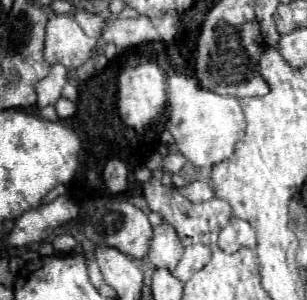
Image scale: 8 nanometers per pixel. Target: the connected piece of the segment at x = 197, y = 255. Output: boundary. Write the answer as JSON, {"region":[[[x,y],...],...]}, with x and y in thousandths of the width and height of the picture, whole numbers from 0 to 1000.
{"region":[[[619,817],[599,837],[599,857],[586,863],[580,890],[567,897],[573,923],[586,923],[586,937],[612,937],[612,923],[625,923],[625,910],[638,910],[645,897],[658,897],[684,863],[691,863],[691,823],[684,817]]]}

